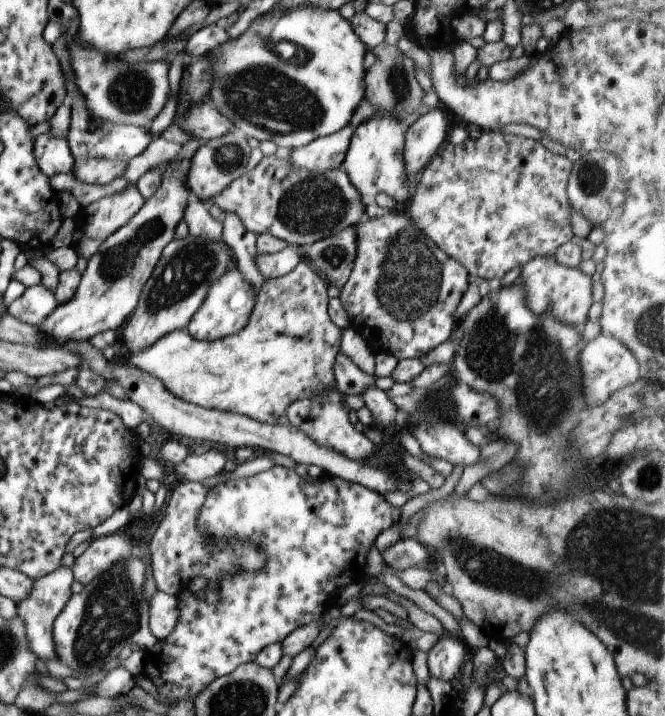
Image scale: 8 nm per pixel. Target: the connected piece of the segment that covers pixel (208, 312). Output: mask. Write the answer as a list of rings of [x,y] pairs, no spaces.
[[[230,266],[216,282],[212,283],[200,308],[191,316],[186,329],[199,341],[213,341],[236,334],[249,323],[256,297],[257,292],[253,284],[245,279],[238,267]]]

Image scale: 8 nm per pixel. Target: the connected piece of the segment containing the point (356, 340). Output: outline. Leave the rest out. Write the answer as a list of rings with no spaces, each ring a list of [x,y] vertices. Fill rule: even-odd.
[[[352,326],[342,329],[341,353],[350,358],[360,370],[375,376],[375,352]]]

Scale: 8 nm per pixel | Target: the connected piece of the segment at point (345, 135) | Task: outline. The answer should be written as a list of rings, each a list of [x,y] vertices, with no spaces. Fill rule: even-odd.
[[[350,124],[338,132],[315,138],[299,149],[291,149],[288,160],[293,169],[332,170],[342,167],[353,130]]]

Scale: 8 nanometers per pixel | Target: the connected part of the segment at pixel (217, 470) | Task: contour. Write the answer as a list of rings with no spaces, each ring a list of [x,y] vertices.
[[[214,449],[200,456],[190,451],[182,462],[175,463],[173,470],[176,476],[180,474],[185,481],[202,481],[222,473],[227,459],[224,453]]]

